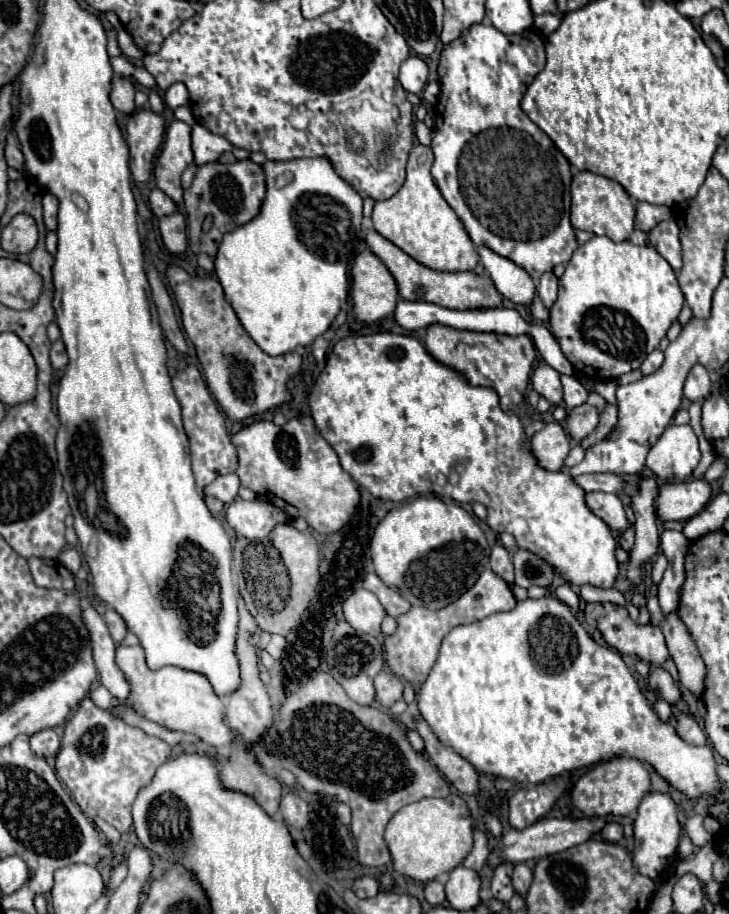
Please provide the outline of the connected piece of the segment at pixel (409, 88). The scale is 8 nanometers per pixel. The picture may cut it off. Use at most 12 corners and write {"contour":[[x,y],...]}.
{"contour":[[418,56],[402,62],[398,80],[406,92],[420,94],[428,80]]}

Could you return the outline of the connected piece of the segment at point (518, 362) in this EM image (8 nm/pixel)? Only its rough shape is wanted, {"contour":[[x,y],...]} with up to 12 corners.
{"contour":[[428,326],[424,346],[470,384],[522,402],[536,360],[530,336]]}

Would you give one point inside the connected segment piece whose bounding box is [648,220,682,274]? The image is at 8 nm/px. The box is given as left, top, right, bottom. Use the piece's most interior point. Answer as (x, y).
(664, 237)

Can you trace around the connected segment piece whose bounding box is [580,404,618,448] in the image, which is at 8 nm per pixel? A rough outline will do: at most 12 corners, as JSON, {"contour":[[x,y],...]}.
{"contour":[[606,404],[600,424],[588,438],[580,442],[590,448],[594,442],[610,434],[618,420],[616,404]]}

